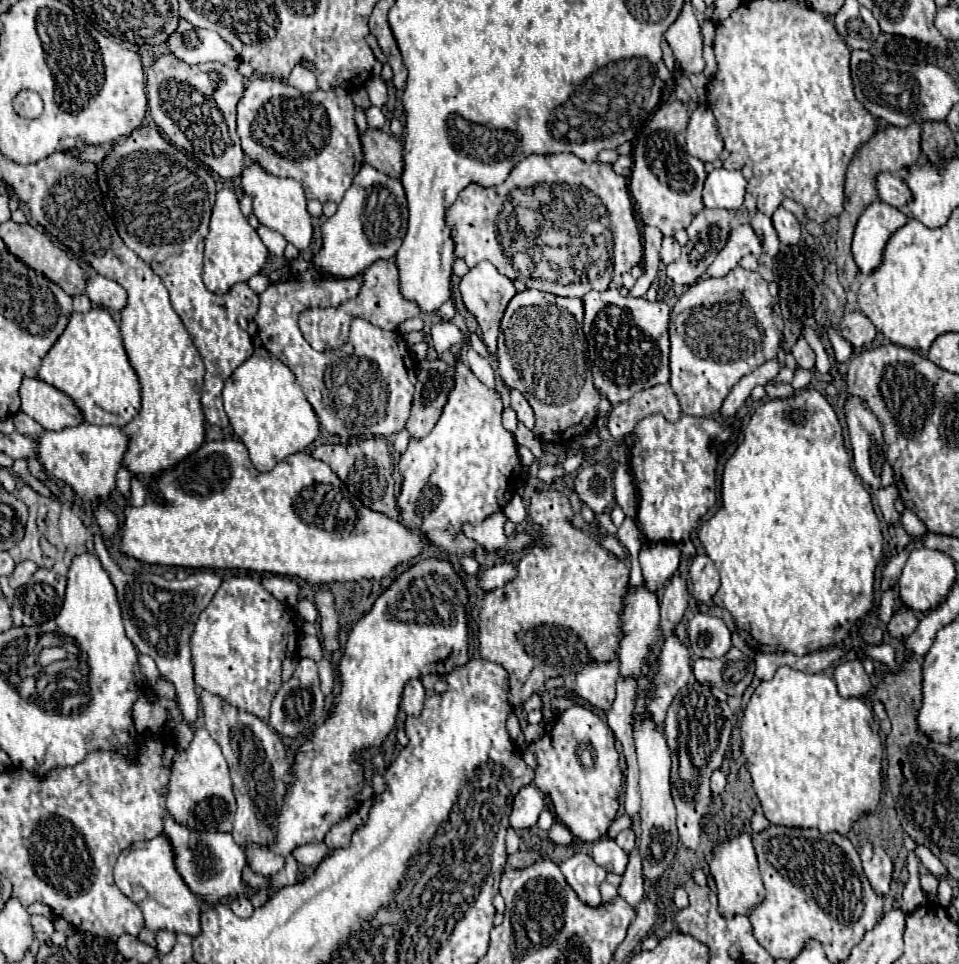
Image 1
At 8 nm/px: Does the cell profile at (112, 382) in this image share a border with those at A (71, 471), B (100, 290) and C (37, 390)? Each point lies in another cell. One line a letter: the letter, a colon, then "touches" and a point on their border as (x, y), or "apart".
A: touches (103, 425)
B: touches (103, 307)
C: touches (66, 395)

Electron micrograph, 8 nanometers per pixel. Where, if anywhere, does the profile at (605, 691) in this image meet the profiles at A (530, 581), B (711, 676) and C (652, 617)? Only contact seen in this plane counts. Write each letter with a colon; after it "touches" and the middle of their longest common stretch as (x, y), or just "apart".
A: touches (593, 660)
B: apart
C: touches (618, 664)

